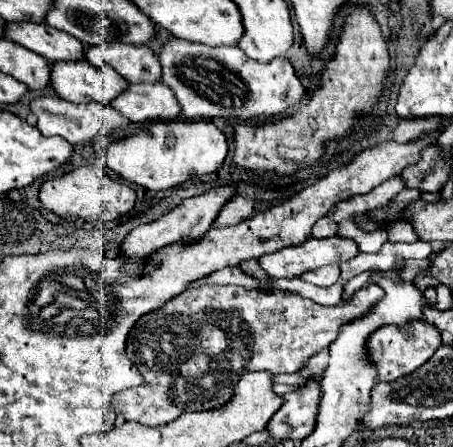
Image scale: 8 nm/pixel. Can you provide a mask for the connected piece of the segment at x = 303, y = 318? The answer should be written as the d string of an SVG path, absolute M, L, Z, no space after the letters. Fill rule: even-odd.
M367 284L357 290L347 304L337 306L321 306L313 300L301 298L299 294L291 292L265 292L265 290L247 290L243 286L203 286L197 290L187 290L177 298L169 300L159 310L143 314L137 324L131 328L127 338L127 356L135 362L143 376L143 384L113 396L111 406L117 416L125 420L137 420L143 424L165 424L179 418L185 410L205 410L205 406L213 408L225 404L231 398L233 386L237 384L239 376L245 372L259 372L269 370L273 374L281 372L297 372L303 364L323 348L327 348L339 332L339 326L359 318L363 310L369 310L373 302L381 298L383 290L377 284ZM223 318L229 318L229 326L223 330Z

